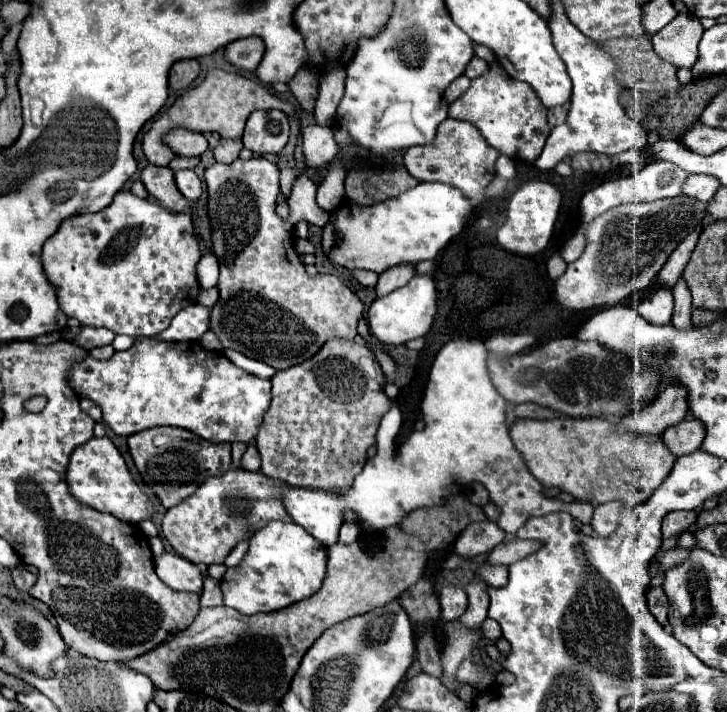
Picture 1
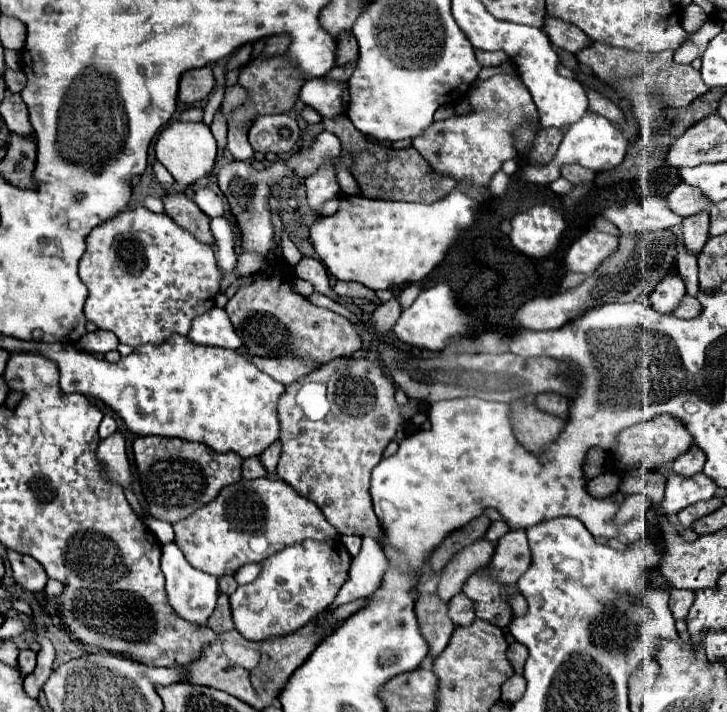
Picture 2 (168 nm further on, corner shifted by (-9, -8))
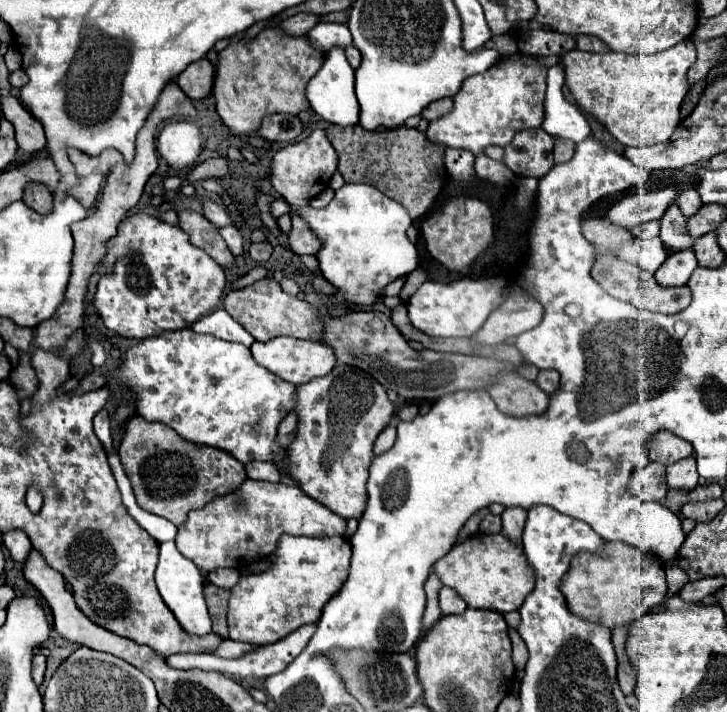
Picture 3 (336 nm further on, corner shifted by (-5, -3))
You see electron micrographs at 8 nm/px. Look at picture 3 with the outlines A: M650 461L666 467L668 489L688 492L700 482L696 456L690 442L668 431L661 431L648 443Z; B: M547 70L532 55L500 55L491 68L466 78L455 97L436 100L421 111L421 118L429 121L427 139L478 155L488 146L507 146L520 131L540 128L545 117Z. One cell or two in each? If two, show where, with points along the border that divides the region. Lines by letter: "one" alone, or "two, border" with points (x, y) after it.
A: two, border (694, 455), (684, 457), (666, 467)
B: two, border (452, 97), (450, 110), (440, 117), (429, 121)

